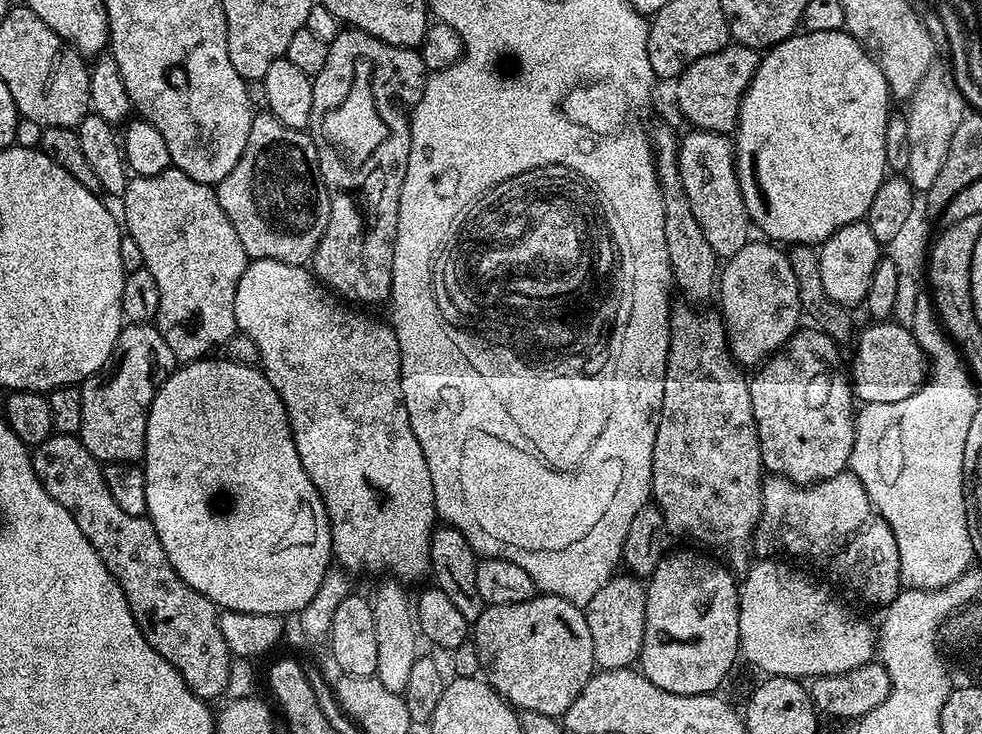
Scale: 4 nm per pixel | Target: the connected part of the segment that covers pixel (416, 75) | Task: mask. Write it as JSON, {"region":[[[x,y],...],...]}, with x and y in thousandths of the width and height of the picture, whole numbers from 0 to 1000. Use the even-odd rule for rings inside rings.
{"region":[[[357,35],[349,40],[353,49],[363,49],[363,83],[372,82],[379,87],[379,120],[385,155],[397,177],[412,173],[413,159],[423,138],[430,134],[432,119],[438,102],[423,65],[410,65],[389,57],[367,38]]]}

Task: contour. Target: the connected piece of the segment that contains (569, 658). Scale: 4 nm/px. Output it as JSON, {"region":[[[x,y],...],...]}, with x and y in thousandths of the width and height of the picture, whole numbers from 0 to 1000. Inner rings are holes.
{"region":[[[547,809],[536,820],[515,826],[496,824],[492,837],[483,846],[483,876],[492,920],[501,939],[522,965],[536,970],[573,977],[607,910],[605,869],[601,869],[595,828],[561,809]]]}

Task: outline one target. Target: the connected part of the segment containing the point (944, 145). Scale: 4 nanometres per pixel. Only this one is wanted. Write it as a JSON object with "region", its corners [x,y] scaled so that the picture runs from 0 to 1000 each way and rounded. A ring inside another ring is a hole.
{"region":[[[951,90],[935,112],[935,123],[927,138],[929,149],[925,153],[925,234],[924,244],[929,247],[934,263],[944,264],[947,253],[951,253],[951,243],[955,243],[955,232],[959,232],[959,221],[963,221],[963,204],[967,204],[967,188],[971,188],[971,177],[984,147],[984,138],[978,128],[976,114],[970,109],[970,99],[963,91]]]}

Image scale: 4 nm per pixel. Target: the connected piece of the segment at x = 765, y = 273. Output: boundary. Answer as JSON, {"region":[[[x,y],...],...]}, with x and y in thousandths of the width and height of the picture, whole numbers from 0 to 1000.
{"region":[[[760,331],[739,354],[731,376],[731,424],[737,432],[745,485],[758,504],[769,503],[787,480],[794,478],[816,446],[817,437],[813,379],[809,379],[802,343],[789,331],[777,331]]]}

